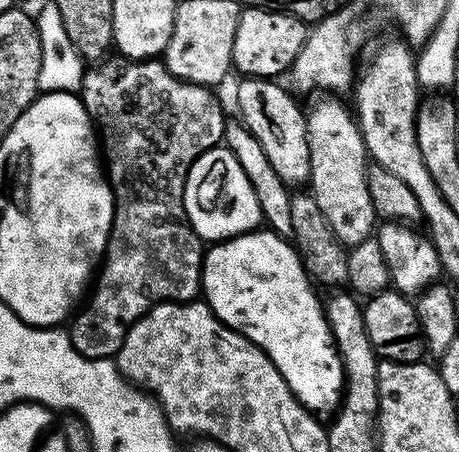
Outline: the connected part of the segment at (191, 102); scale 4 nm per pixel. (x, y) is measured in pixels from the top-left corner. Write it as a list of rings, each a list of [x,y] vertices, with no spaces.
[[[105,58],[93,63],[85,71],[83,87],[78,92],[84,109],[98,129],[102,156],[106,161],[106,175],[116,200],[112,235],[108,238],[108,246],[102,257],[101,272],[95,277],[91,289],[92,297],[90,292],[88,305],[86,300],[75,313],[70,327],[74,350],[91,360],[115,357],[128,329],[155,304],[192,302],[197,299],[202,288],[206,248],[196,231],[188,225],[188,215],[184,213],[184,183],[194,161],[223,141],[226,123],[224,112],[212,93],[215,91],[203,84],[179,80],[164,65],[163,59],[112,59]]]

